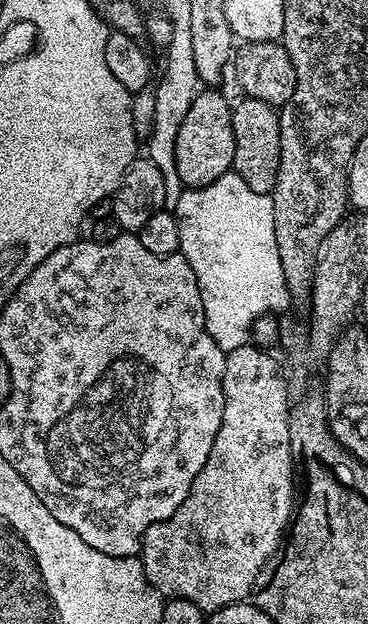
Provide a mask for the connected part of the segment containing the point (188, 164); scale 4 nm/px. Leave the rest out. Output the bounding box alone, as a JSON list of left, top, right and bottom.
[174,89,234,188]

